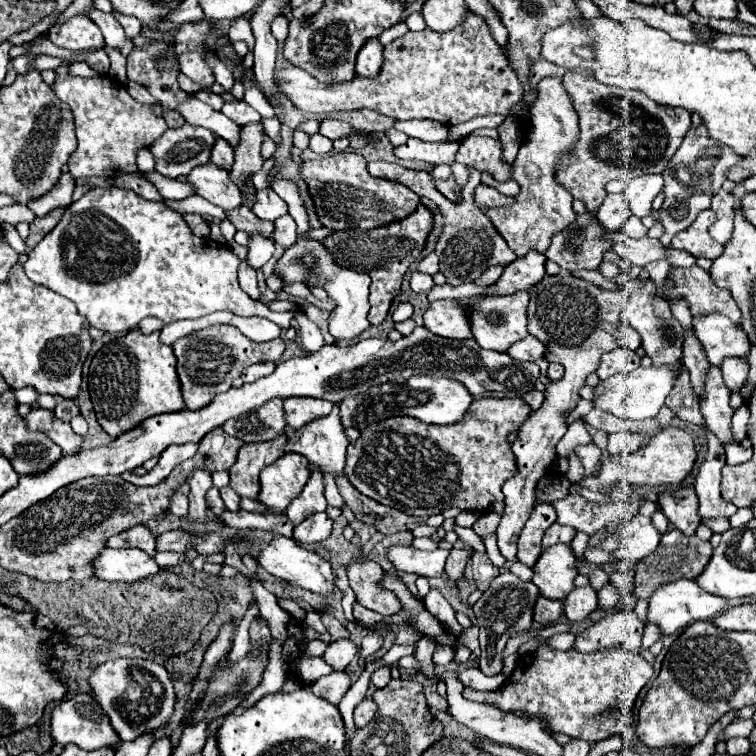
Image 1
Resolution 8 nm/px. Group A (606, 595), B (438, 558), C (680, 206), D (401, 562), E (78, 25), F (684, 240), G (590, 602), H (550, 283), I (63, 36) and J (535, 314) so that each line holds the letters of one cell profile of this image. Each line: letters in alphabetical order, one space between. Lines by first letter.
A
B D
C
E I
F
G
H J

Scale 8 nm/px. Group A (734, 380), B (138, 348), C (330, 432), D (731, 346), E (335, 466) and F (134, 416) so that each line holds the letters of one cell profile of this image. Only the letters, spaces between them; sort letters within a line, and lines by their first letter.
A
B F
C E
D

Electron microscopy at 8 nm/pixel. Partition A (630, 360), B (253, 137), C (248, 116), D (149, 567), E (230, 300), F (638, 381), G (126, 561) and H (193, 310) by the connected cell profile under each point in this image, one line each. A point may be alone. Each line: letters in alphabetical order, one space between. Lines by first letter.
A
B
C
D G
E H
F

